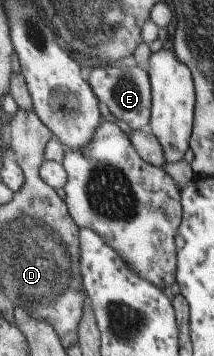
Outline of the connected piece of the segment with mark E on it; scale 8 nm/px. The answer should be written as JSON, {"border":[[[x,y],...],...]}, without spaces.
{"border":[[[125,62],[95,67],[90,69],[87,82],[96,99],[105,104],[117,121],[123,121],[131,130],[150,131],[150,83],[146,70],[137,67],[137,64],[127,65]]]}

